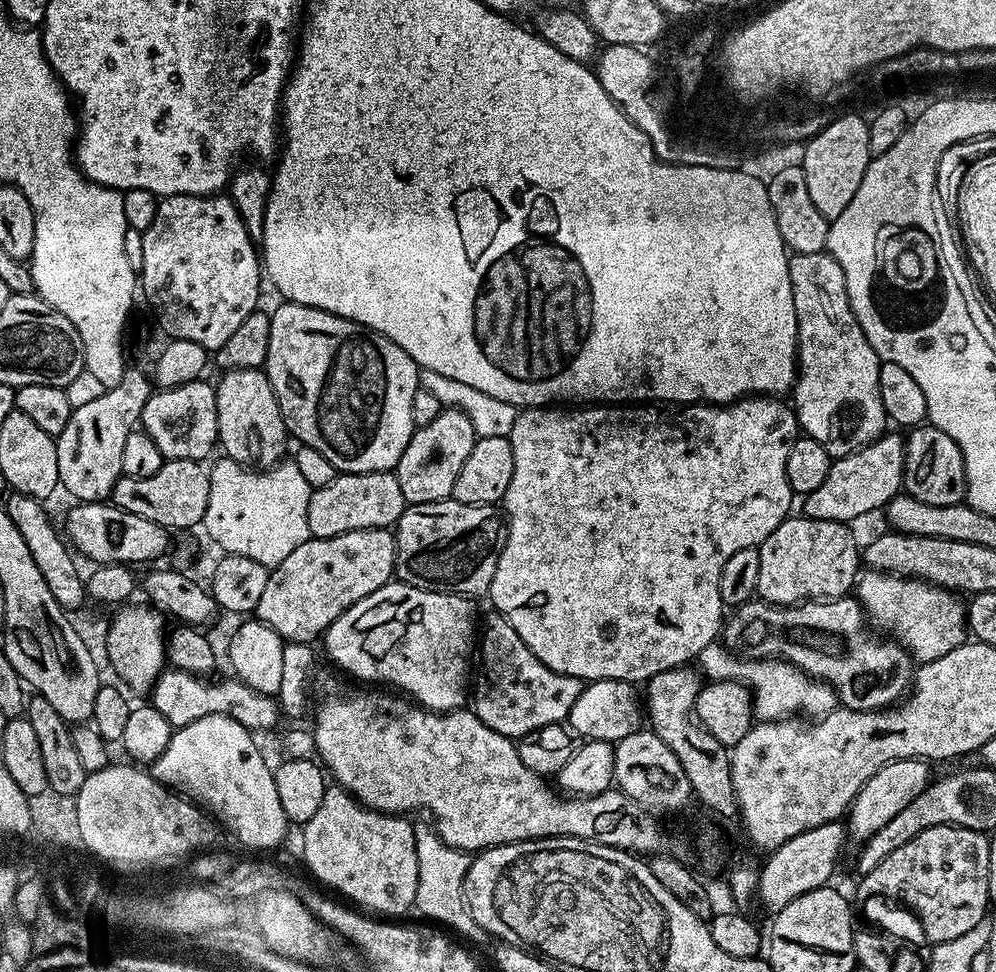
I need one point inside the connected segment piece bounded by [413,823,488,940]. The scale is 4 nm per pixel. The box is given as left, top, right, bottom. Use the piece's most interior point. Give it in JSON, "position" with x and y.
{"position":[442,869]}

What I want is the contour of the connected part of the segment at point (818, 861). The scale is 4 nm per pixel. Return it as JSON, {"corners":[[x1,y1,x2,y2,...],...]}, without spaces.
{"corners":[[833,822,814,826,814,830,806,830,786,842,782,846,771,849,767,853,768,861,759,865,760,877,756,887,755,899,760,900,768,914,780,912,794,898,802,898,802,894,810,894,810,890,818,890,829,883,832,871,840,860,840,851,846,841,846,828,843,823]]}

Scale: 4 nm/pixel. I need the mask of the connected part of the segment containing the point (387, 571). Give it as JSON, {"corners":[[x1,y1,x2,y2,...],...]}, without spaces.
{"corners":[[367,528,357,532,338,534,334,538,317,540,309,538,290,558,286,558,268,573,266,591,258,598,255,619,261,620,270,630,274,630,285,640,311,645,323,637,324,632,354,602,374,594,383,584,393,579,396,570,396,538,387,528]]}

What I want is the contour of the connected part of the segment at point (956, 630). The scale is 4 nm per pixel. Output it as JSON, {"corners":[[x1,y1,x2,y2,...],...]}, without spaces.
{"corners":[[868,570,859,577,854,596,859,600,871,627,906,648,913,661,937,660,942,658,942,654,950,654,950,650,965,643,965,605,959,604,953,593,937,584]]}

